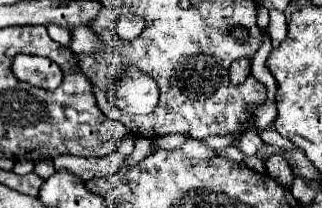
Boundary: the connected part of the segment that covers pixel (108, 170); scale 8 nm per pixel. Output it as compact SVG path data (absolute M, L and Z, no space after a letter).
M112 153L108 157L76 157L76 155L62 155L62 157L54 157L54 165L56 169L72 169L74 175L78 175L82 181L90 181L90 179L98 179L98 177L106 177L116 173L116 169L120 169L120 165L124 163L124 155L120 153Z

